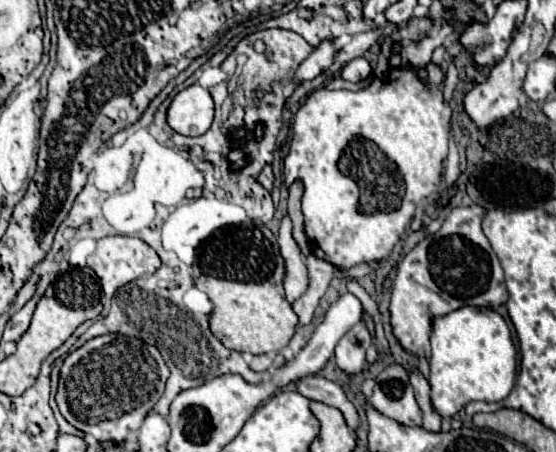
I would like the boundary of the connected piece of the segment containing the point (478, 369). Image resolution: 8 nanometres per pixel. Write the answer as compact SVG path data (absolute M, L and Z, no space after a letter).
M462 307L432 321L432 357L430 357L430 387L432 405L444 415L456 415L470 401L500 403L516 383L516 347L510 329L494 309Z

